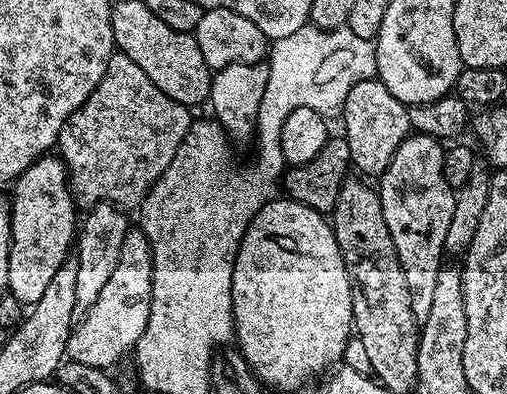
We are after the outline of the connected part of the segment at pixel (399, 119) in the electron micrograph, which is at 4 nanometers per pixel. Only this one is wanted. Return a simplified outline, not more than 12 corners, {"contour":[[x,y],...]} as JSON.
{"contour":[[376,79],[343,110],[351,165],[387,171],[411,132],[410,106]]}

